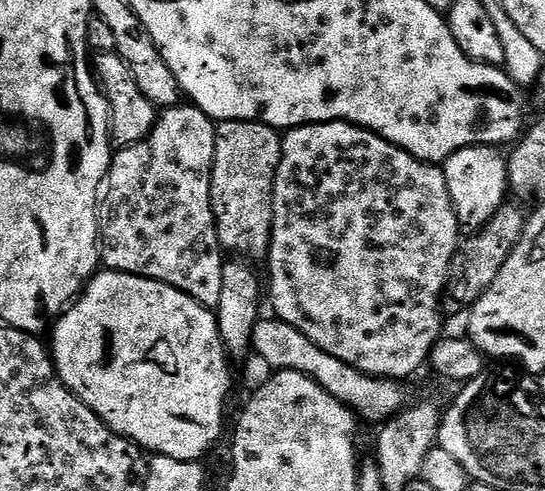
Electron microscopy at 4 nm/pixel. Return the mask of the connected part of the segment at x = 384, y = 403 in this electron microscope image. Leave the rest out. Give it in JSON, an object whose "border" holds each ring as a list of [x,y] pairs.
{"border":[[[279,319],[271,320],[259,321],[254,327],[252,336],[255,356],[260,356],[269,365],[269,370],[285,369],[306,375],[318,382],[323,389],[330,391],[334,399],[347,405],[357,418],[364,420],[365,417],[368,421],[376,421],[375,423],[389,421],[409,404],[408,393],[400,386],[403,384],[399,380],[390,377],[371,377],[368,373],[358,371],[350,367],[350,363],[342,363],[342,359],[334,359],[334,355],[322,351],[322,347],[310,343],[310,339],[306,339],[306,335],[302,335],[302,331],[298,331],[290,323]]]}

